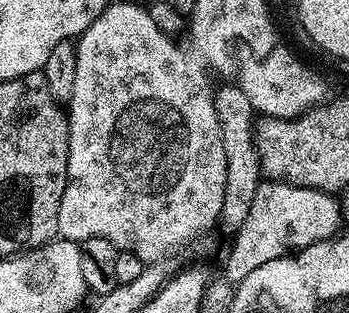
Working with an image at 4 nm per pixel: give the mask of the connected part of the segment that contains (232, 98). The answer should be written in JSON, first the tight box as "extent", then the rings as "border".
{"extent":[212,85,260,233],"border":[[[238,85],[215,88],[212,100],[218,113],[218,125],[222,133],[222,149],[226,152],[226,193],[222,197],[219,226],[224,226],[229,233],[239,231],[242,221],[250,213],[250,205],[254,205],[254,193],[260,188],[260,158],[256,148],[256,132],[254,130],[258,118],[257,112],[250,105],[250,97],[242,93]]]}

